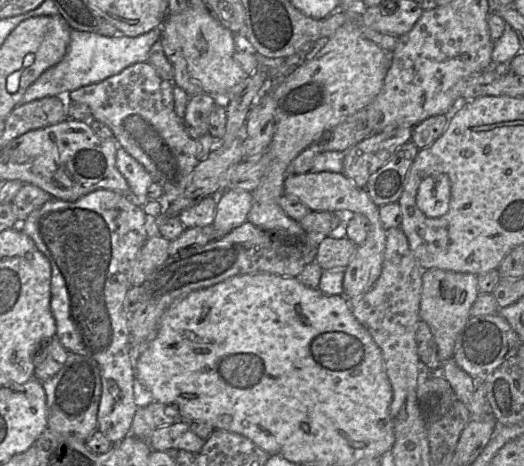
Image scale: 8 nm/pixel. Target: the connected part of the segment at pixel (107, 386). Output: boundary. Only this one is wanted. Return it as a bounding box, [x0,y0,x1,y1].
[17,189,150,444]

